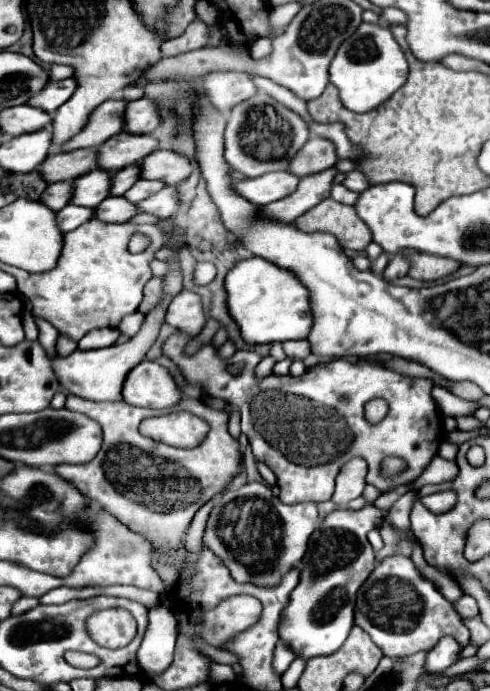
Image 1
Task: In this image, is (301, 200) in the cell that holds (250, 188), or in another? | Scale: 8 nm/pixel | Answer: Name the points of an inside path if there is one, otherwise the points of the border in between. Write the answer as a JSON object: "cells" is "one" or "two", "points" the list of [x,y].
{"cells":"two","points":[[261,208],[263,206],[275,203],[276,201],[282,200],[283,198],[286,198],[287,196],[293,194],[293,192],[296,192],[300,179]]}

